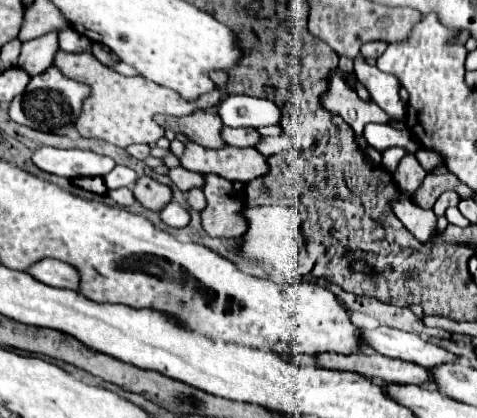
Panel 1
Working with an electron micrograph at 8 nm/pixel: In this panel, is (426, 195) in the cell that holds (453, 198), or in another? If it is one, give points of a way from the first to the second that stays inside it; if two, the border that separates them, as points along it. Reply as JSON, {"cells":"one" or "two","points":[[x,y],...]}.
{"cells":"two","points":[[434,209],[434,205],[436,204],[437,198],[439,198],[441,194],[444,194],[448,191],[454,191]]}

